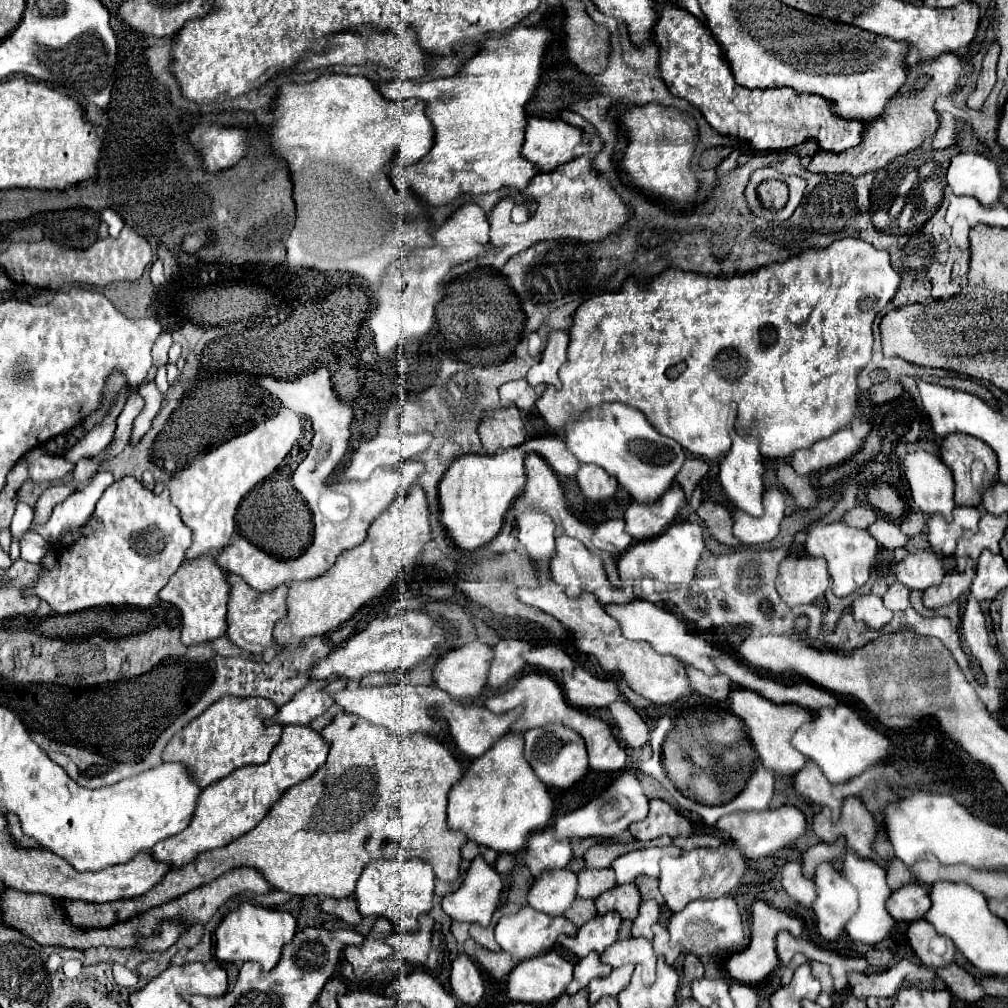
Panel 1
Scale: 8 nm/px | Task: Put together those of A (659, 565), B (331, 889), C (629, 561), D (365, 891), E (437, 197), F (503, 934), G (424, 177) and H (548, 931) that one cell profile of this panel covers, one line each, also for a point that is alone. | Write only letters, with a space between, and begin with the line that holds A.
A C
B
D
E G
F H

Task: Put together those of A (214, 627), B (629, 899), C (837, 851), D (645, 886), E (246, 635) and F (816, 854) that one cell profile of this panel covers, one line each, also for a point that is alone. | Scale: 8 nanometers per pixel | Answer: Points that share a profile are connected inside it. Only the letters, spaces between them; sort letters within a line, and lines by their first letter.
A
B
C F
D
E

